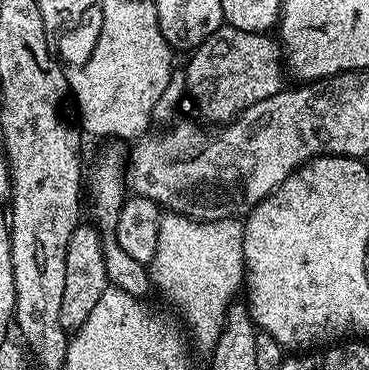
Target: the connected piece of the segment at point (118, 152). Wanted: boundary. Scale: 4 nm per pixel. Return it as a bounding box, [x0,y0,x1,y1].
[85,145,153,300]

